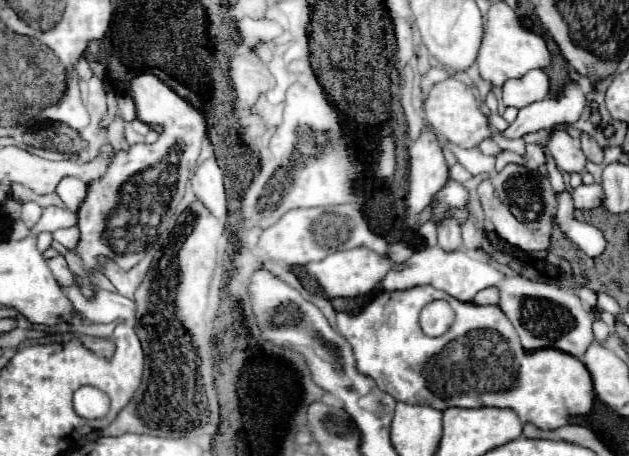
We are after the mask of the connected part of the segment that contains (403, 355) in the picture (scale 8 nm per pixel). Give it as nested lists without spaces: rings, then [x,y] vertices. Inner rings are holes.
[[[414,286],[402,292],[380,292],[374,300],[370,300],[356,316],[348,316],[344,312],[338,314],[338,332],[352,346],[358,370],[370,376],[380,390],[394,396],[400,402],[408,404],[428,404],[436,410],[446,410],[452,406],[460,408],[478,408],[478,406],[498,406],[512,408],[522,422],[532,422],[538,428],[554,430],[568,424],[570,416],[588,414],[594,402],[594,388],[590,380],[590,372],[586,366],[554,348],[526,352],[518,344],[518,334],[510,320],[506,320],[504,312],[498,306],[476,306],[454,300],[442,290],[434,286]],[[432,300],[448,300],[452,306],[456,320],[444,336],[430,338],[420,328],[420,310]]]

